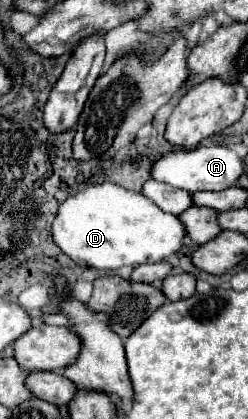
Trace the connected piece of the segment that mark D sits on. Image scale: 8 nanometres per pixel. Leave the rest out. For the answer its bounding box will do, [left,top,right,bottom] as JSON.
[52,183,186,269]

